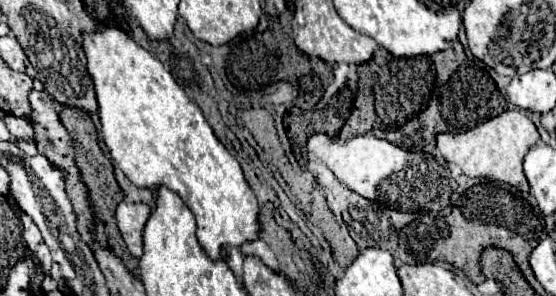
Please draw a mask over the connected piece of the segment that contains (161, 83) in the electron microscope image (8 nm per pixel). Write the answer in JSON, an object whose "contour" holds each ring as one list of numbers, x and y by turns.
{"contour":[[103,26,97,32,83,32,83,50,87,56,87,72,95,84,101,138,123,174,141,188,155,190,159,186,167,186,177,192,195,214,199,244,213,260,219,256,227,258,227,250,231,246,239,248,243,242,259,238,259,204,239,162,217,140,199,106,187,98,185,90,173,80,165,66,117,26]]}

